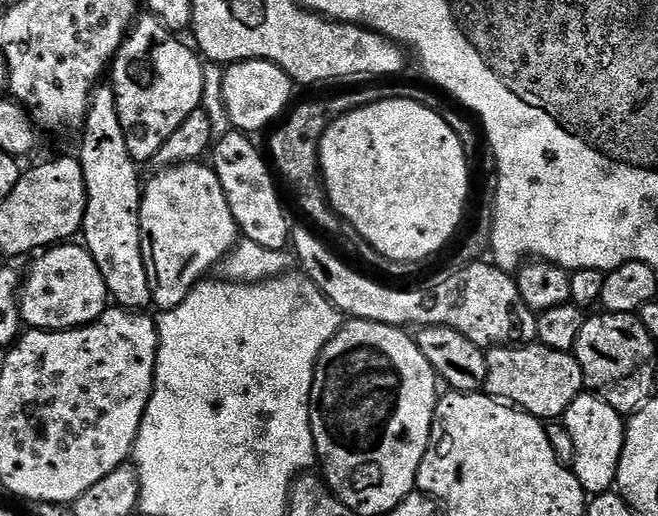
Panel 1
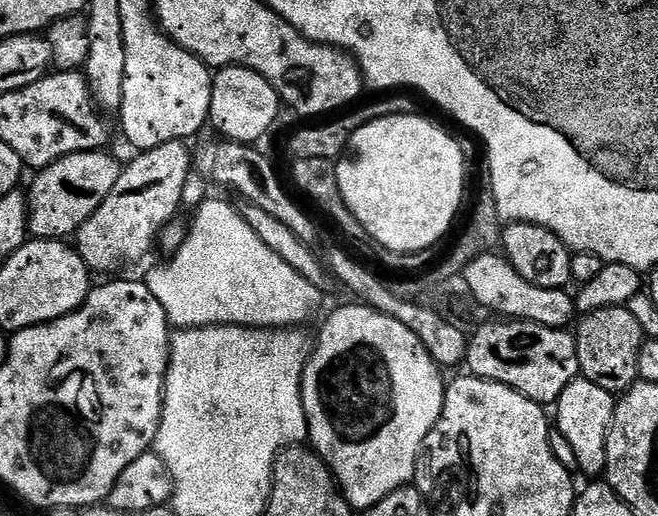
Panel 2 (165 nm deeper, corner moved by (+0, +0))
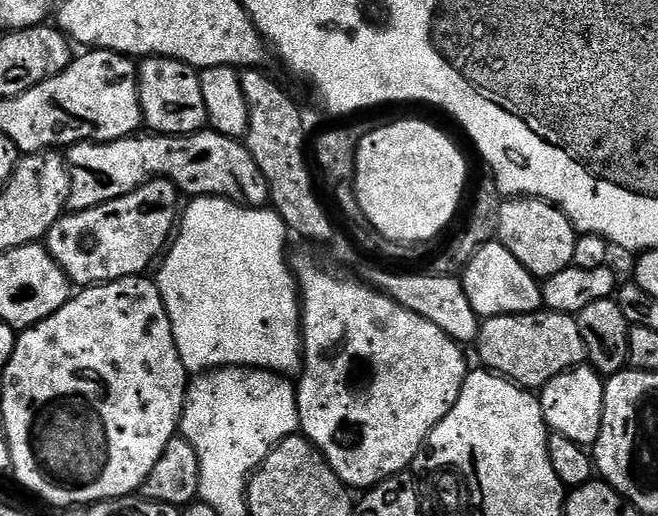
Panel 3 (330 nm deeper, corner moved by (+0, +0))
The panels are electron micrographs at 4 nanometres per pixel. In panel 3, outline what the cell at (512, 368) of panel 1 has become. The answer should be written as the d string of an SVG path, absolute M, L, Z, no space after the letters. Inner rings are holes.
M541 310L524 316L490 317L481 323L474 347L480 351L480 360L484 363L481 365L487 371L529 390L543 388L558 374L579 368L588 359L576 316L567 312Z

